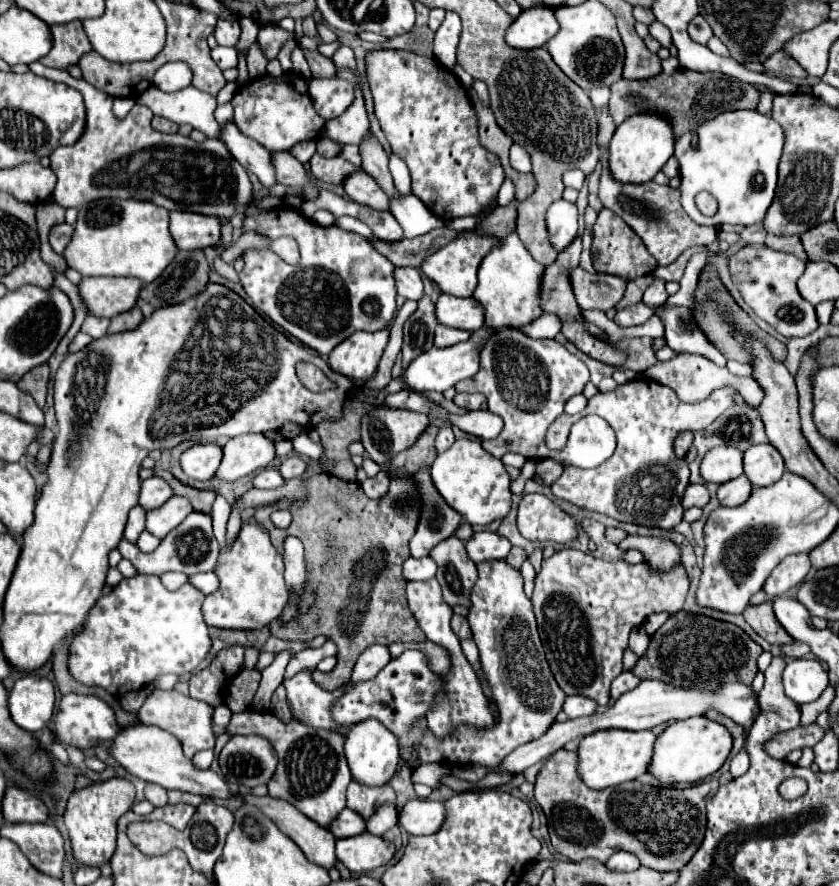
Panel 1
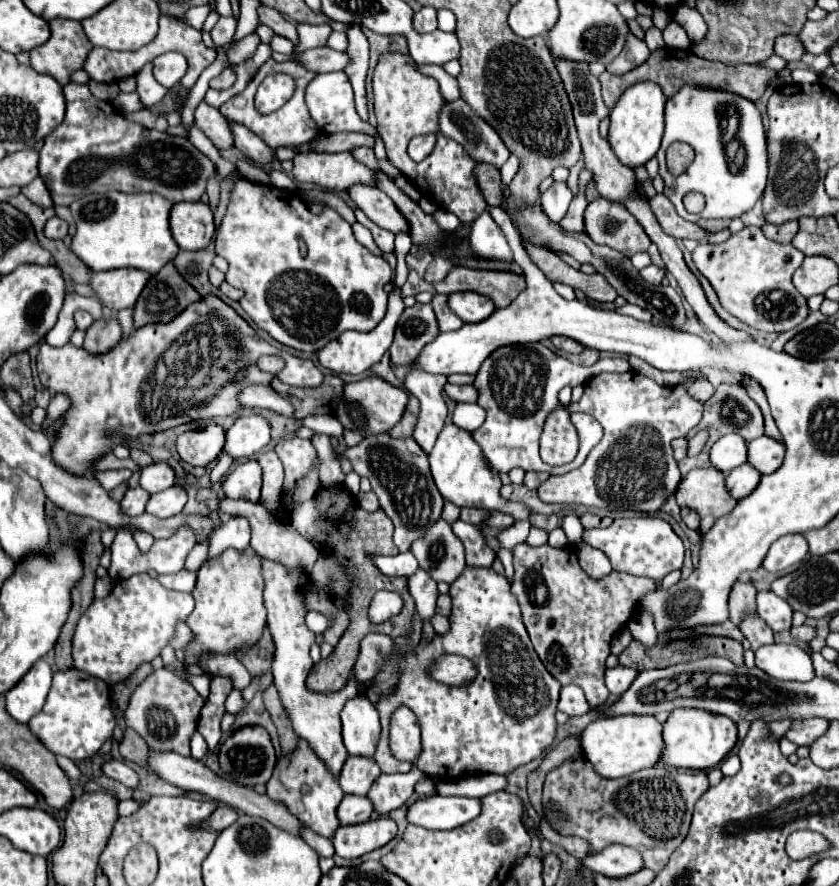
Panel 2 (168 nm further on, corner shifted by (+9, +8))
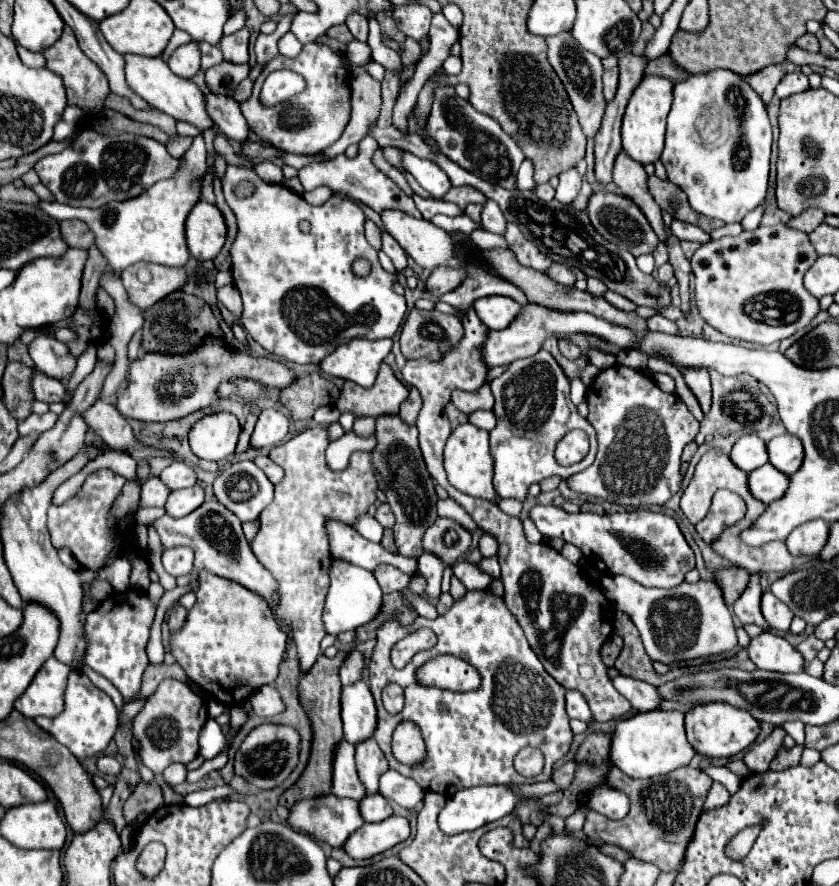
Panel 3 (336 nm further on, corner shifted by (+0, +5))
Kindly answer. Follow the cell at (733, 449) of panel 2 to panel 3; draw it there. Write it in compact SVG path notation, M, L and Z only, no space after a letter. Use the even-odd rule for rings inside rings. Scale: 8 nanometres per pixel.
M748 434L734 444L730 458L744 472L752 472L768 462L768 450L764 440L760 440L756 434Z

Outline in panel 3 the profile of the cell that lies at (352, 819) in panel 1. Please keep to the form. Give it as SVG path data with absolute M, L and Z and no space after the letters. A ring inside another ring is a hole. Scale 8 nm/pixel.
M372 794L360 802L360 812L366 822L382 822L392 816L392 806L384 796Z

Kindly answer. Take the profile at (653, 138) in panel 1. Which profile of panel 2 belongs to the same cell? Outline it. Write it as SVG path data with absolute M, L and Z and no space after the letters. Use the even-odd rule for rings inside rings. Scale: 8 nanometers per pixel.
M635 83L631 85L617 105L611 109L611 127L609 127L609 145L615 151L617 159L627 167L645 165L661 147L663 139L663 121L665 121L665 95L655 83Z

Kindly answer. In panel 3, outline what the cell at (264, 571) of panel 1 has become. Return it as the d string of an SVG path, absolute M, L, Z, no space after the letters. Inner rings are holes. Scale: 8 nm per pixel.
M206 570L198 572L196 604L188 610L184 626L170 632L170 652L194 684L224 706L240 706L258 688L274 684L284 650L286 634L258 594Z

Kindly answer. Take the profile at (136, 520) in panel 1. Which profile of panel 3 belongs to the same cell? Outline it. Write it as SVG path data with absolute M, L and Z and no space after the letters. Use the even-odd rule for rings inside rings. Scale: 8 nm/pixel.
M148 478L142 484L140 506L158 506L158 508L162 508L166 504L168 494L170 494L170 488L166 484L162 484L160 478Z

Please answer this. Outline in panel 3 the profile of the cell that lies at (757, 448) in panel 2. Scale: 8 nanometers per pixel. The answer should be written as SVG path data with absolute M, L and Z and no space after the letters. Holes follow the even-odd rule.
M782 434L772 438L768 442L768 454L770 454L770 464L774 464L780 472L788 476L794 474L804 460L802 442L792 434Z

